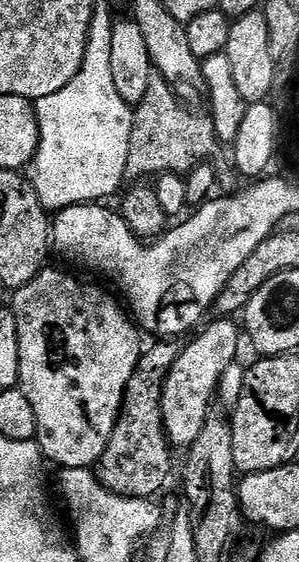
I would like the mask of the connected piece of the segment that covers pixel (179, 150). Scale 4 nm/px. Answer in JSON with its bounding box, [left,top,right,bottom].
[125,74,215,182]

